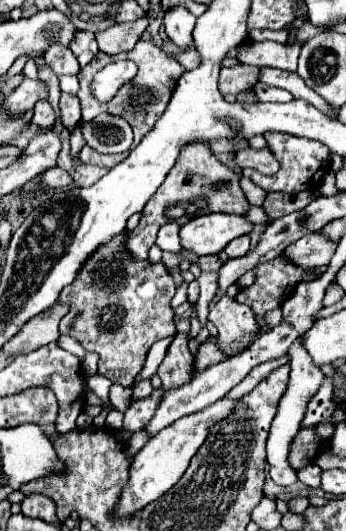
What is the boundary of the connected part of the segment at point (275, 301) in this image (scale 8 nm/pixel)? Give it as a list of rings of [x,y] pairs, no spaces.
[[[282,253],[280,257],[276,257],[272,261],[264,261],[258,267],[254,267],[254,273],[256,273],[256,281],[250,287],[240,289],[236,299],[238,299],[238,303],[248,303],[248,307],[252,307],[252,311],[256,315],[256,321],[262,325],[260,333],[256,335],[256,339],[258,339],[270,331],[262,323],[264,315],[276,307],[282,307],[282,303],[292,295],[296,285],[304,277],[314,275],[314,269],[304,271],[302,267],[288,263]]]

